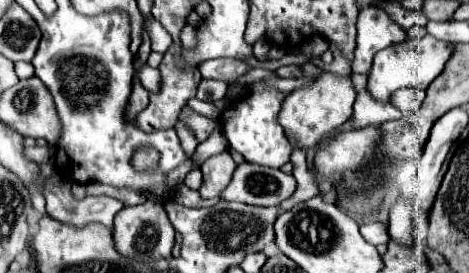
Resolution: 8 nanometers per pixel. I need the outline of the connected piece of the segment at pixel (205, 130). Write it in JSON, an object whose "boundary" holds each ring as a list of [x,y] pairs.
{"boundary":[[[183,107],[183,111],[181,111],[179,119],[187,121],[187,125],[195,131],[195,135],[197,135],[197,139],[199,139],[199,141],[205,141],[205,139],[215,131],[215,127],[217,127],[217,121],[215,121],[215,119],[195,115],[195,113],[191,113],[187,107]]]}

